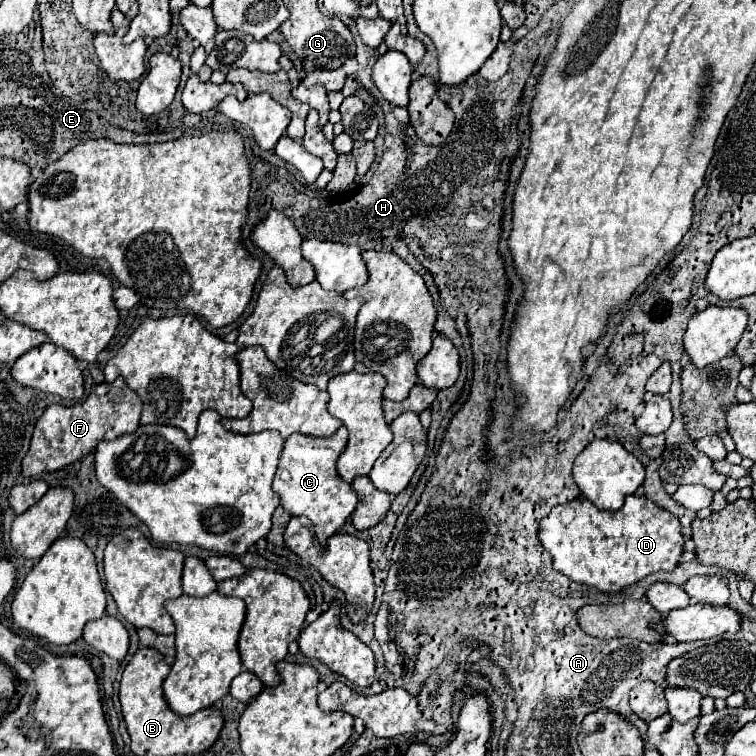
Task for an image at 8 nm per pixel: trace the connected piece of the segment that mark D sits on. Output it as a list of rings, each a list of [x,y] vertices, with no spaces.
[[[628,495],[624,505],[618,511],[602,511],[592,505],[588,499],[574,499],[566,505],[558,505],[550,511],[548,517],[540,521],[538,537],[544,549],[552,555],[556,571],[568,575],[576,583],[584,583],[596,587],[602,593],[618,593],[626,585],[632,585],[656,571],[672,571],[682,555],[684,537],[680,533],[678,519],[666,509],[658,507],[646,497]]]

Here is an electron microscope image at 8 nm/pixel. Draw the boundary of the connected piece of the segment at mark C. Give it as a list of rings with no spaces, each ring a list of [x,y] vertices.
[[[340,427],[332,437],[290,435],[284,441],[278,471],[272,481],[272,489],[280,495],[280,505],[290,515],[306,515],[314,523],[314,533],[324,547],[327,546],[328,537],[344,525],[358,503],[358,497],[350,483],[342,481],[336,473],[336,459],[344,451],[346,441],[346,427]]]

